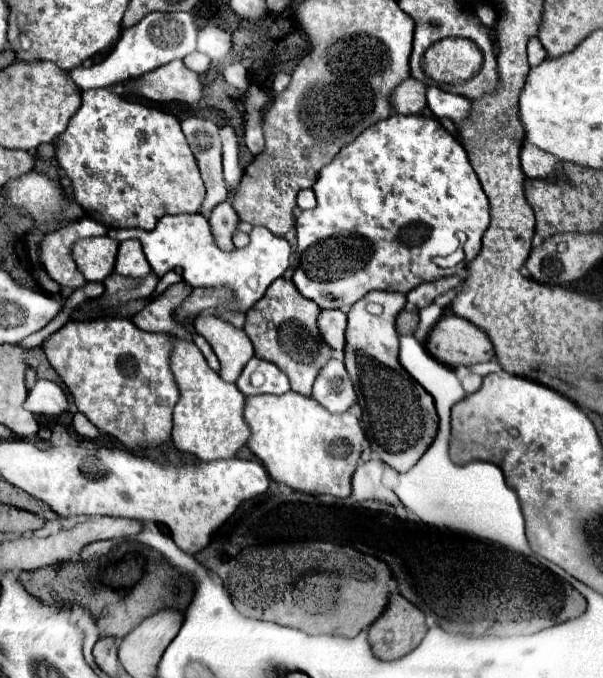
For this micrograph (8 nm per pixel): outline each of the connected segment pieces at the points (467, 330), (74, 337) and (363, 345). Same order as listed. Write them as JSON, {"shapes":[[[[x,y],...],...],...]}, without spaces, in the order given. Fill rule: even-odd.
{"shapes":[[[[456,315],[442,317],[426,341],[428,353],[450,367],[470,367],[490,361],[494,349],[484,331]]],[[[130,319],[68,321],[60,331],[42,343],[50,365],[70,389],[80,413],[100,431],[114,435],[128,449],[136,445],[160,445],[170,439],[172,409],[178,401],[178,387],[170,371],[170,339],[164,333],[146,333]]],[[[370,291],[366,297],[362,297],[356,303],[356,323],[346,325],[346,347],[344,347],[344,363],[358,393],[358,403],[362,407],[362,423],[370,447],[374,453],[380,455],[384,463],[388,463],[392,469],[400,473],[412,469],[418,463],[418,459],[428,451],[438,433],[438,413],[432,395],[426,393],[426,389],[420,383],[416,383],[398,363],[398,333],[394,329],[394,321],[396,315],[404,309],[404,305],[406,305],[404,293]],[[376,305],[380,309],[374,313],[372,307]]]]}

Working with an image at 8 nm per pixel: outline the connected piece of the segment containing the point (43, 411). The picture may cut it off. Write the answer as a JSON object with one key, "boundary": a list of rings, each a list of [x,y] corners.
{"boundary":[[[36,383],[28,391],[26,409],[34,415],[60,415],[68,409],[68,401],[56,383]]]}

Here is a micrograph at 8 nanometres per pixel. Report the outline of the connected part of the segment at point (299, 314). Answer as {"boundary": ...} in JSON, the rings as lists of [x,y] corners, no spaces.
{"boundary":[[[276,279],[276,283],[268,287],[264,299],[260,299],[260,303],[256,303],[256,307],[248,311],[246,325],[244,325],[244,331],[254,345],[254,355],[282,369],[290,379],[292,391],[306,397],[312,391],[312,383],[320,367],[324,367],[324,363],[332,357],[330,347],[320,339],[320,333],[316,327],[318,313],[320,313],[320,307],[304,299],[292,281]]]}

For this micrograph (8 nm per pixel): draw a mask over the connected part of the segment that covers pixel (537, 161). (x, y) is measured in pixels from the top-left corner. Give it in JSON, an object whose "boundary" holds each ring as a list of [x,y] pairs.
{"boundary":[[[524,141],[520,159],[522,159],[522,171],[528,179],[550,179],[554,175],[560,175],[562,169],[562,161],[556,155],[538,149],[530,141]]]}

